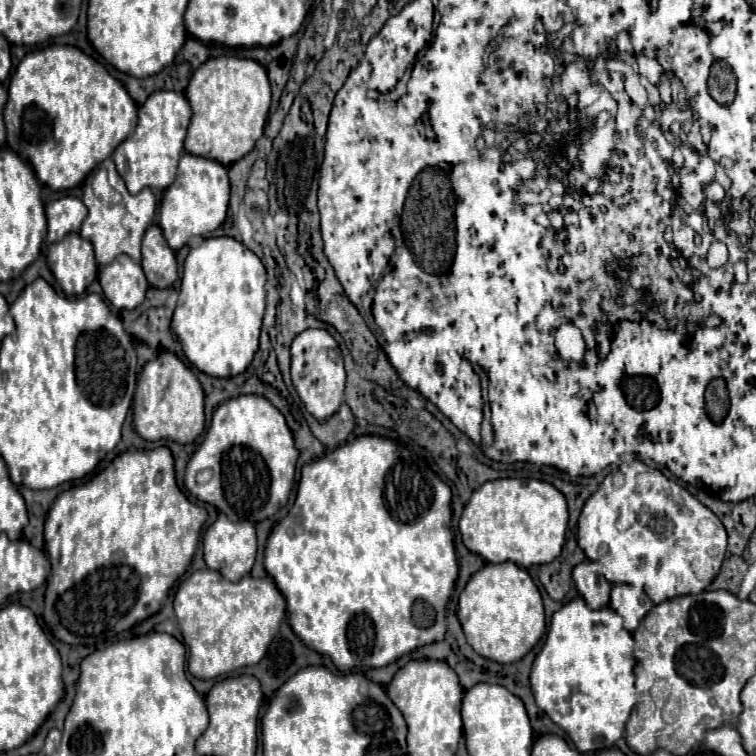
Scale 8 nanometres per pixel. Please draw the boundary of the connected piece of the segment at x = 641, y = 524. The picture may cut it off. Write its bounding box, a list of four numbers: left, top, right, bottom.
[577,460,727,604]

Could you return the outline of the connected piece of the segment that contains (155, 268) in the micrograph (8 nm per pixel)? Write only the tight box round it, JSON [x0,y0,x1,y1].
[141,226,177,288]

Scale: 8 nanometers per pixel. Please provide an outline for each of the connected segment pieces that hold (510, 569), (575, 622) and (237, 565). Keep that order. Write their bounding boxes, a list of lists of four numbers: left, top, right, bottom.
[[457,564,545,664],[531,598,637,752],[203,514,257,582]]

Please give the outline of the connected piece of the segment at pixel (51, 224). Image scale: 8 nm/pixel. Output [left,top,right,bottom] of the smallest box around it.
[45,196,85,242]

